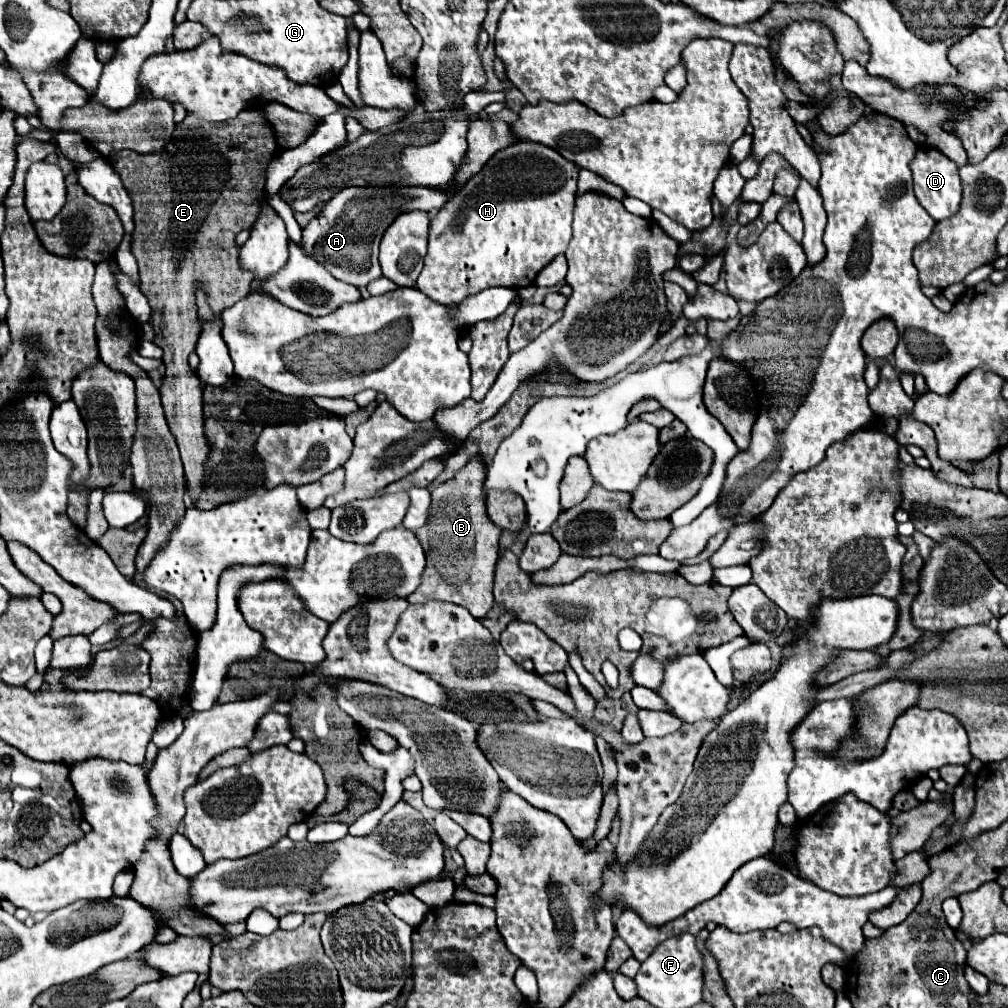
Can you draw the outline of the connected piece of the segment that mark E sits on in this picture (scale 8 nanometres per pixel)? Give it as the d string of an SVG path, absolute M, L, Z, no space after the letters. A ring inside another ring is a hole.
M252 109L240 111L240 115L236 115L236 119L244 119L244 117L250 117L250 121L236 121L232 127L232 119L224 123L204 123L200 117L194 117L192 113L188 113L184 121L176 125L172 139L164 147L164 151L140 155L136 151L126 149L108 157L108 161L122 177L134 201L132 253L140 269L140 287L144 287L144 295L152 299L152 311L156 311L156 315L152 315L152 325L156 331L154 343L162 347L164 351L162 361L166 367L162 377L160 397L162 397L162 407L164 407L168 427L180 449L186 487L190 491L192 503L198 501L198 495L204 489L204 463L210 453L210 443L204 433L200 379L190 371L190 365L188 365L188 355L194 351L198 335L200 335L194 289L196 289L196 283L204 287L208 295L208 303L216 319L224 307L240 301L242 297L250 293L254 273L244 271L240 265L240 247L236 245L236 235L242 229L250 229L260 211L260 199L262 199L262 191L266 183L266 169L274 157L274 131L270 123L264 119L260 111L252 111Z

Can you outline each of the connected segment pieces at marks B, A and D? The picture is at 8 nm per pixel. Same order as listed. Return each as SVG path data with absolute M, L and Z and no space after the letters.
M472 459L456 473L456 479L432 491L428 523L416 531L426 551L426 569L420 587L408 597L408 603L418 605L438 599L466 607L476 619L486 617L494 607L494 565L500 557L498 537L502 531L490 523L484 511L484 475L486 469L480 459Z
M344 187L302 231L304 251L322 263L336 279L364 287L370 281L382 277L378 263L378 243L388 225L404 211L440 209L450 195L450 191L426 191L424 187Z
M918 147L914 159L910 161L910 169L912 169L914 195L934 221L942 221L958 213L962 201L962 183L958 175L958 165L952 159L948 159L944 153L932 147Z

